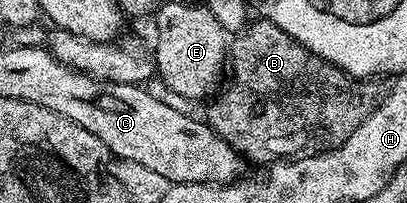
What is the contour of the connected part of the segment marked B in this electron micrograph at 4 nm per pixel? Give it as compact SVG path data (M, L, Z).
M262 19L252 20L234 34L229 45L229 77L230 73L227 90L214 98L216 101L208 107L205 121L248 162L271 163L276 159L295 159L302 153L310 155L336 149L373 115L385 96L385 89L379 86L378 80L350 77L345 70L313 55L300 41L285 35L277 23Z

